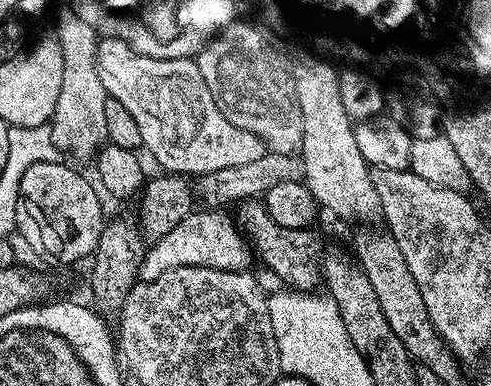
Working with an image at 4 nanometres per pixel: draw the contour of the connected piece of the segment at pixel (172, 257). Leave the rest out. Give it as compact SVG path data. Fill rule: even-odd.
M192 211L164 239L153 242L147 248L142 265L138 268L138 277L142 281L160 279L162 273L176 267L212 267L220 271L247 272L251 268L252 250L249 241L242 236L233 216L225 217L222 211Z

